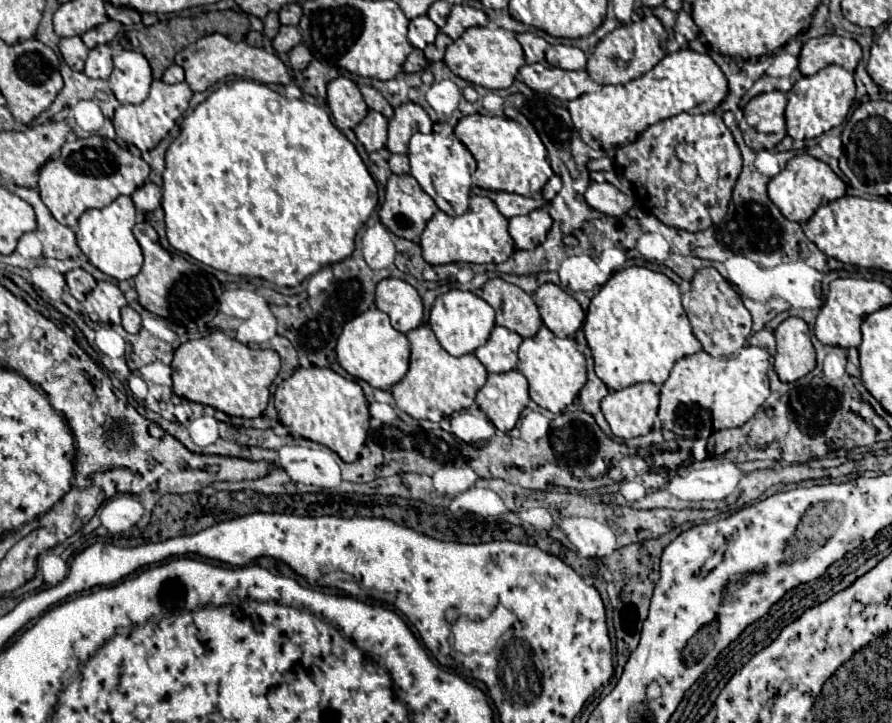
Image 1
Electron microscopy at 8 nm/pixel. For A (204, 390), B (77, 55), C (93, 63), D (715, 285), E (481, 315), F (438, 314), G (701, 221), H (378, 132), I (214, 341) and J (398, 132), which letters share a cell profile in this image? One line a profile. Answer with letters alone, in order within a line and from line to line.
A I
B
C
D
E F
G
H
J

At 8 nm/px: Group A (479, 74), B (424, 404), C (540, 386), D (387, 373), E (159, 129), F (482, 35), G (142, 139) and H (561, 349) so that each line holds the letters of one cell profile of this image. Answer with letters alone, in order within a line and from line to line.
A F
B
C H
D
E G

